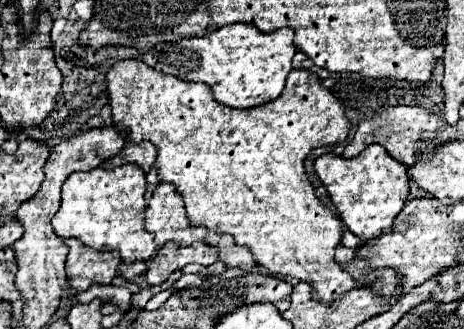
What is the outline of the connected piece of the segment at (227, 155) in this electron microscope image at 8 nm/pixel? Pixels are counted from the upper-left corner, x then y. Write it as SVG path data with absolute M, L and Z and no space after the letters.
M118 60L108 72L106 72L106 86L108 86L108 104L112 108L112 120L114 120L114 128L120 130L120 132L126 132L126 140L128 142L140 142L140 140L150 140L156 150L158 150L158 156L156 156L156 170L158 170L158 182L172 182L178 190L178 194L182 196L184 200L184 206L186 206L186 214L188 214L188 222L192 226L206 226L214 232L222 232L222 234L230 234L234 238L236 244L242 244L242 246L248 246L254 260L258 264L262 264L266 270L270 270L272 274L280 274L280 276L292 276L292 278L298 278L298 280L304 280L312 286L312 300L316 302L334 302L338 296L362 286L358 284L346 270L340 268L340 264L334 260L334 252L336 248L340 246L340 240L342 240L342 230L344 230L344 224L342 220L316 196L314 192L314 186L310 184L308 176L306 176L306 170L304 170L304 158L310 154L310 150L318 148L318 146L326 146L326 144L334 144L334 142L342 142L346 140L348 136L348 120L344 116L344 108L342 104L326 90L320 86L320 80L316 74L308 72L308 70L292 70L288 74L288 80L286 80L286 88L284 92L280 94L280 98L272 100L272 102L266 102L262 106L254 106L254 108L246 108L246 110L240 110L240 108L230 108L230 106L224 106L224 104L218 104L214 98L212 98L212 92L208 90L206 84L200 84L200 82L184 82L176 76L166 76L154 68L150 68L148 64L144 64L142 60Z

